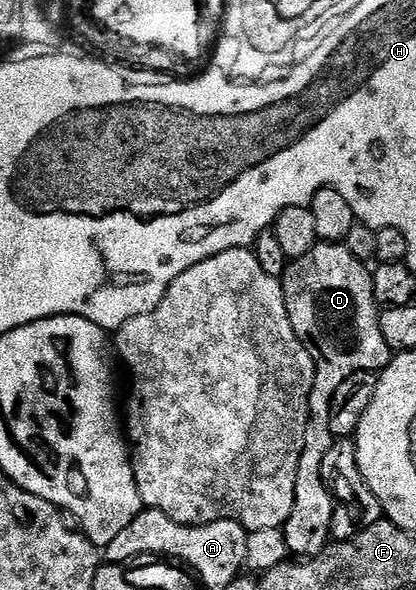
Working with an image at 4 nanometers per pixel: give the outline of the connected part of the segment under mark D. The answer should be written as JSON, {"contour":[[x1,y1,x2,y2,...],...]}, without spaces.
{"contour":[[320,242,301,258,290,261,281,277,285,306,289,310,289,322,293,322,293,330,307,346,315,363,315,381,311,391,311,416,307,420,305,430,305,446,301,450,301,462,297,466,297,482,293,494,293,510,284,522,282,531,287,543,288,553,295,558,310,558,321,554,333,536,333,525,336,521,336,503,321,474,321,462,325,462,325,454,329,454,336,436,331,432,331,400,337,394,341,382,353,374,364,370,382,370,391,363,393,353,385,342,385,334,381,334,379,321,380,306,373,294,372,269,353,254,349,254,346,243]]}

